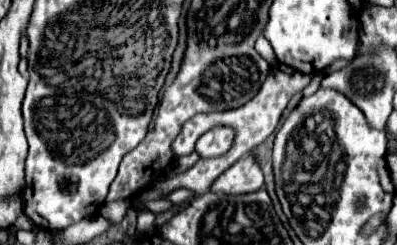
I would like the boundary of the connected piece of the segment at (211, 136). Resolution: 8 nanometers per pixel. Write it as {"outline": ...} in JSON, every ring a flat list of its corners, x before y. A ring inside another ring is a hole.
{"outline":[[216,127,197,139,195,151,199,153,201,159,219,157,219,155,229,151,231,143,233,143,233,129,229,129,229,127]]}

